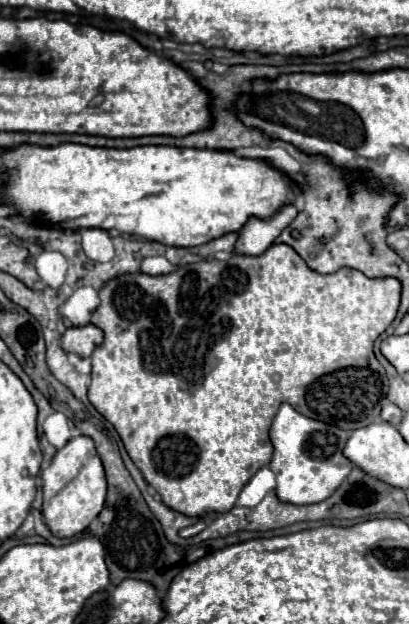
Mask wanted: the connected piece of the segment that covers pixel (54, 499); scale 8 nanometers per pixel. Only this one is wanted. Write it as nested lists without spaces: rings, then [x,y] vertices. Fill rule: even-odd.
[[[87,435],[73,437],[63,449],[59,449],[51,465],[41,473],[43,479],[43,521],[55,537],[69,539],[83,533],[105,505],[107,481],[101,459],[95,451],[95,443]]]

